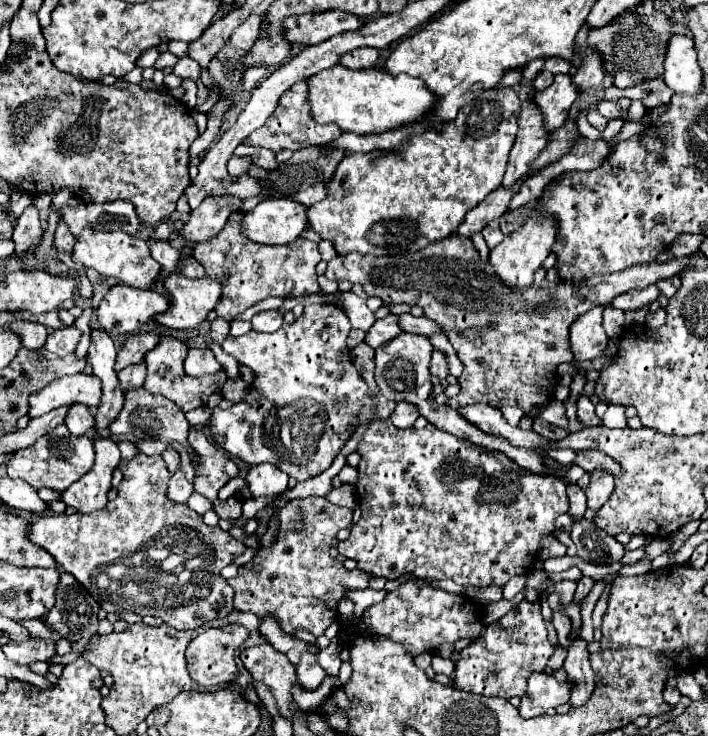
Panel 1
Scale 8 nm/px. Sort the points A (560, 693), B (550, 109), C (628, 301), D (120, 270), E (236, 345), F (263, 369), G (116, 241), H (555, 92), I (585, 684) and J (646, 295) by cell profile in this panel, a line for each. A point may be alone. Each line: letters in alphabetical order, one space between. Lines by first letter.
A
B H
C J
D G
E F
I

